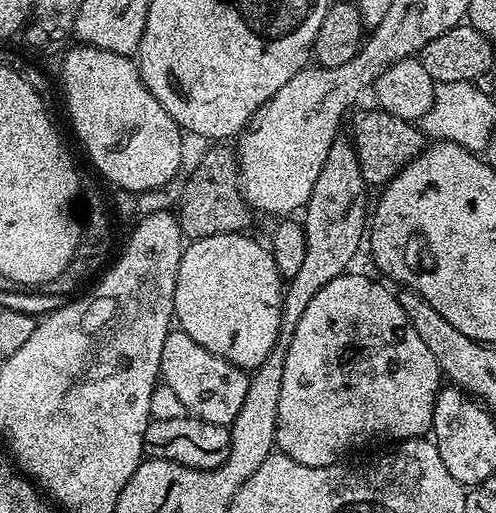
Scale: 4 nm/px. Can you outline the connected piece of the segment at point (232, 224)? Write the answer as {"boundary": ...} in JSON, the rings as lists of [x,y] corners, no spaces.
{"boundary":[[[227,144],[212,145],[205,152],[205,160],[186,175],[187,183],[179,194],[177,217],[184,239],[208,238],[218,234],[246,231],[251,218],[249,207],[239,187],[239,160]]]}

